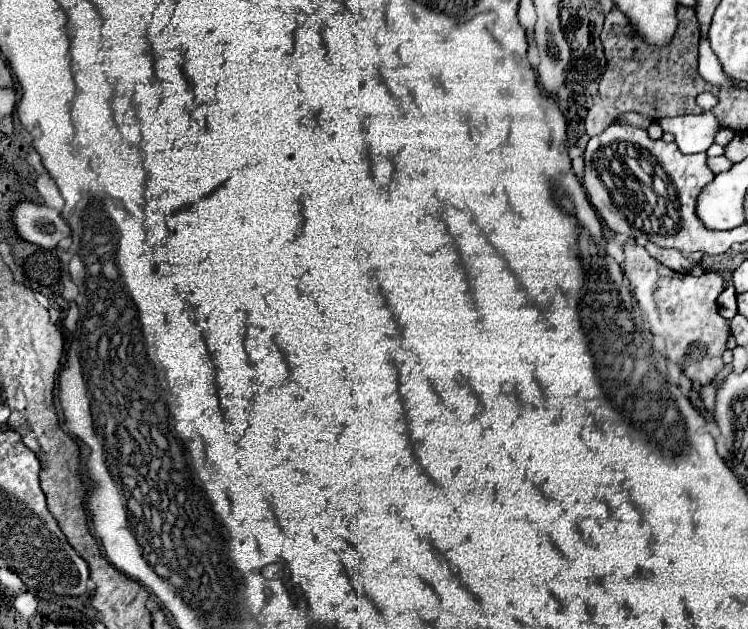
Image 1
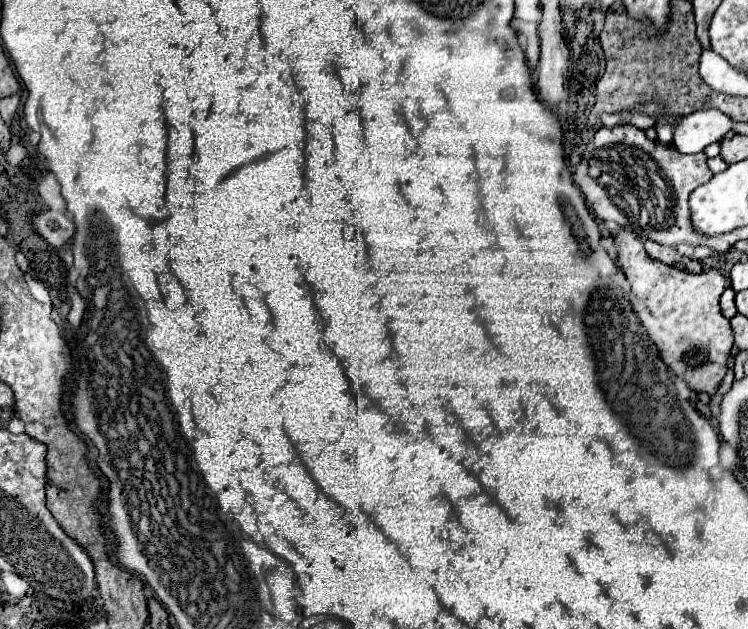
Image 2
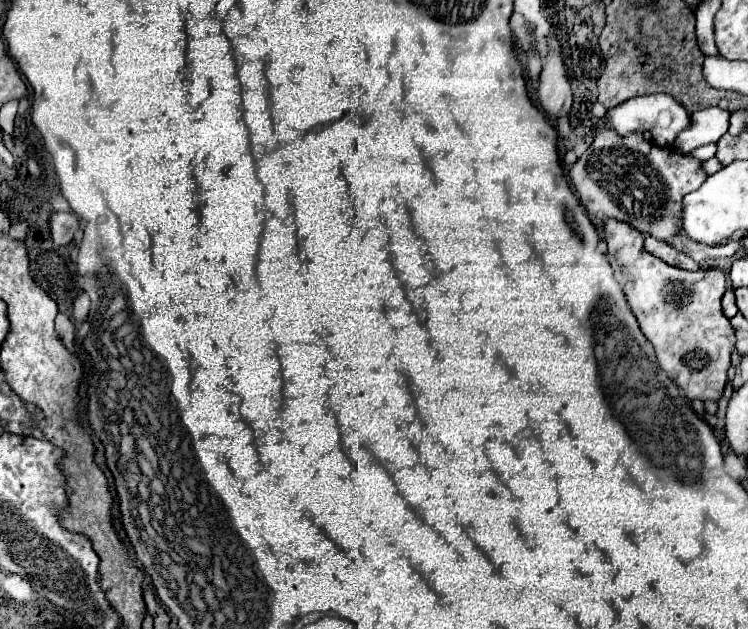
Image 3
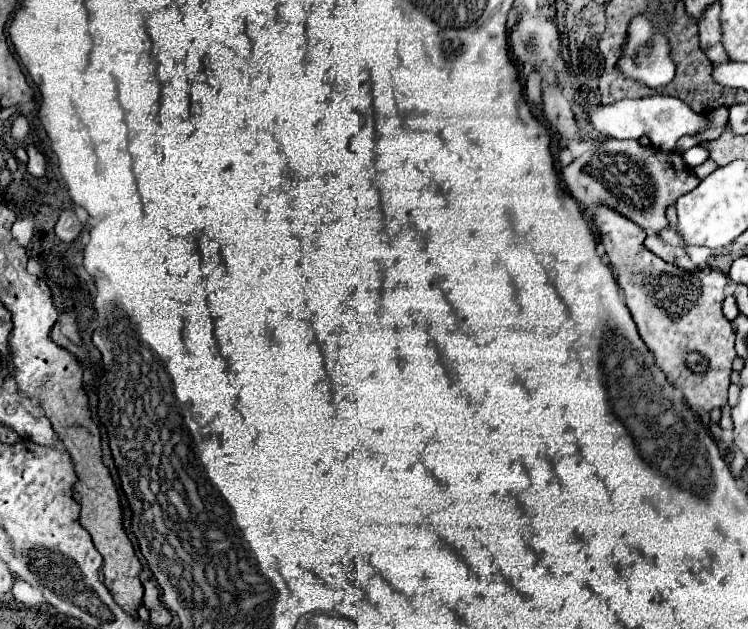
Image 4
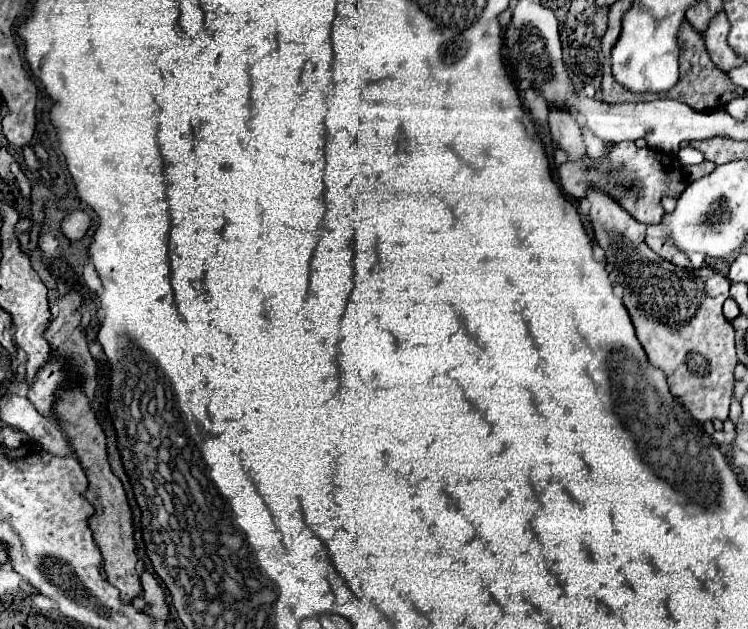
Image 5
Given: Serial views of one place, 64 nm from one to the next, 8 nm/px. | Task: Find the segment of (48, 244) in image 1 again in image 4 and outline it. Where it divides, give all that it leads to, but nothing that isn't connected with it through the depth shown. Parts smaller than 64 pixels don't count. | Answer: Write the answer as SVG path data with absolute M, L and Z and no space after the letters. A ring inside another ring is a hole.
M62 210L60 212L60 218L54 226L54 232L56 232L56 238L60 242L72 242L78 238L80 234L80 220L76 218L76 214L72 210Z

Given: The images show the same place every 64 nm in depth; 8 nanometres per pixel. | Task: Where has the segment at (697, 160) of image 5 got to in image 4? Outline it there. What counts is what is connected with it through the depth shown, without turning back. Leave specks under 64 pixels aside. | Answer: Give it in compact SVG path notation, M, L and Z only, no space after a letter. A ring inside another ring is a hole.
M694 146L694 148L690 148L690 150L682 152L682 154L684 154L684 160L686 160L692 168L694 168L694 166L700 166L700 164L706 162L708 156L710 156L708 148L704 148L704 146Z

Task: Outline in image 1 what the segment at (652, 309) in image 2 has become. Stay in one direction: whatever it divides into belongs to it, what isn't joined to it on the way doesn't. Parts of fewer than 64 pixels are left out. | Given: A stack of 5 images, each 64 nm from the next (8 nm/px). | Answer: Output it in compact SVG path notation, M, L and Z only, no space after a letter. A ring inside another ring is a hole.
M626 244L624 248L626 260L624 270L630 278L630 282L636 286L636 298L644 308L644 294L646 294L646 282L658 282L654 290L654 302L658 308L660 326L654 328L656 334L664 338L664 354L678 362L682 372L690 378L700 382L702 386L712 382L716 374L722 370L722 354L726 350L726 340L730 326L728 322L718 314L716 298L724 290L724 280L714 274L706 272L704 276L696 278L692 274L676 274L674 270L662 266L658 260L654 260L644 248Z

